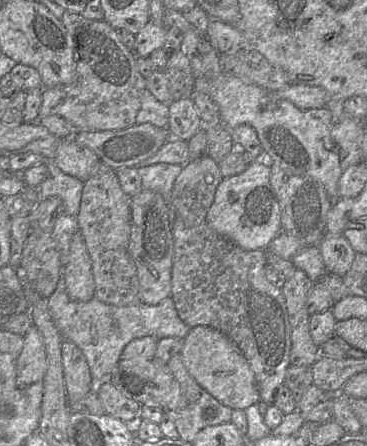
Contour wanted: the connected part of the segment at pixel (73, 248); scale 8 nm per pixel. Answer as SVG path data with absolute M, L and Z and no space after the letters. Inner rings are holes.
M79 230L70 241L69 260L64 270L64 279L66 292L71 300L87 302L94 297L91 260Z

